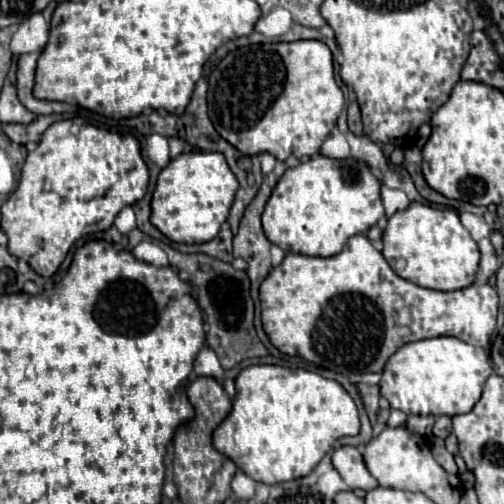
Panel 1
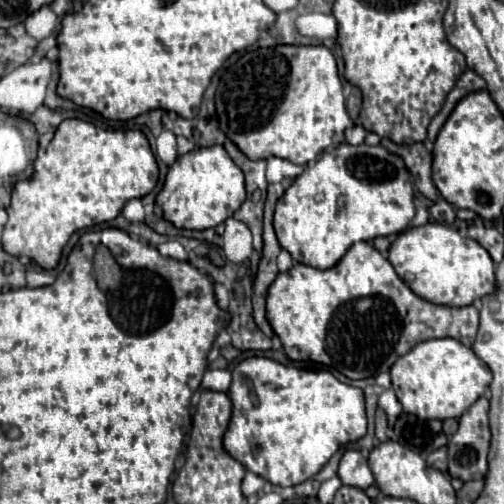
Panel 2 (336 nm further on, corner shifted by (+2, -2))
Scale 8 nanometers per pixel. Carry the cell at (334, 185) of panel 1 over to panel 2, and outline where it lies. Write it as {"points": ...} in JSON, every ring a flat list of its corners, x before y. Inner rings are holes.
{"points":[[346,145,326,149,322,157,310,163,300,177,284,191,282,199,276,203,274,211,274,231,278,243,286,249,278,255,278,269,288,271,294,261,316,267,330,269,334,267,348,247,356,241,372,241,376,237,388,237,390,233,400,233,408,229,410,219,414,217,414,191,410,173,404,161,398,155,388,153,382,145]]}

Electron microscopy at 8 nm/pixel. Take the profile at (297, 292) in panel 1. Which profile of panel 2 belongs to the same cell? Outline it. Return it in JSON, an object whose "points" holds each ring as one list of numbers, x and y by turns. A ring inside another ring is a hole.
{"points":[[368,241,354,243,346,255,326,271,296,263,290,271,280,273,278,279,274,279,266,297,266,319,270,321,272,331,280,337,286,355,292,361,322,363,340,371,348,379,366,379,388,371,398,357,406,355,416,343,426,339,452,337,466,347,472,347,478,331,478,317,480,313,474,305,446,307,418,297,396,275,390,261,382,257]]}

